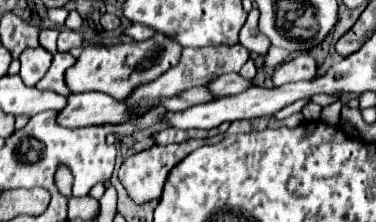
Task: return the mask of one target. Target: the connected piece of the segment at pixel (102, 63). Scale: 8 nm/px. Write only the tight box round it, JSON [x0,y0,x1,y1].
[65,32,181,100]

